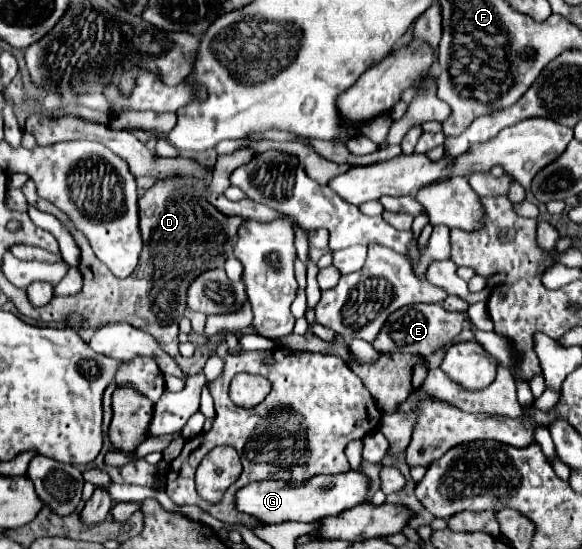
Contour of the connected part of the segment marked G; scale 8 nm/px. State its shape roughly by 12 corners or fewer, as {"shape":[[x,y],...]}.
{"shape":[[359,471],[255,481],[235,509],[263,525],[317,523],[363,503]]}

